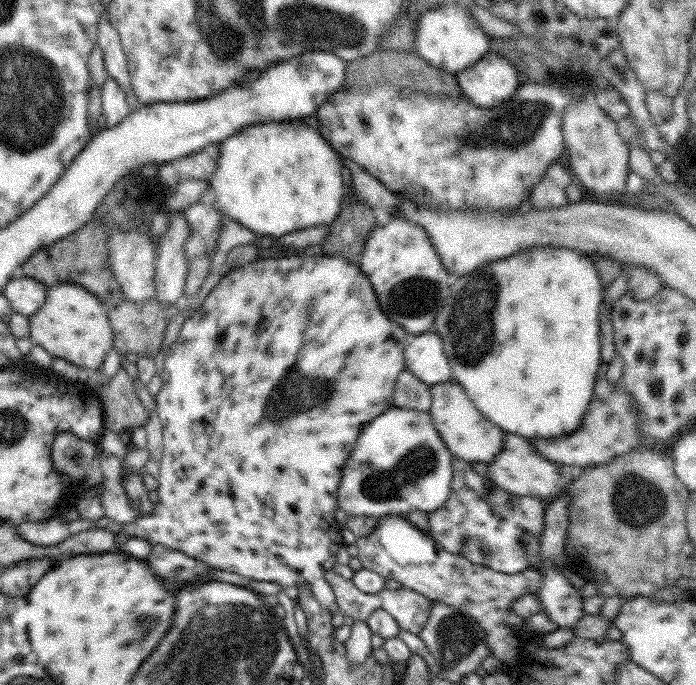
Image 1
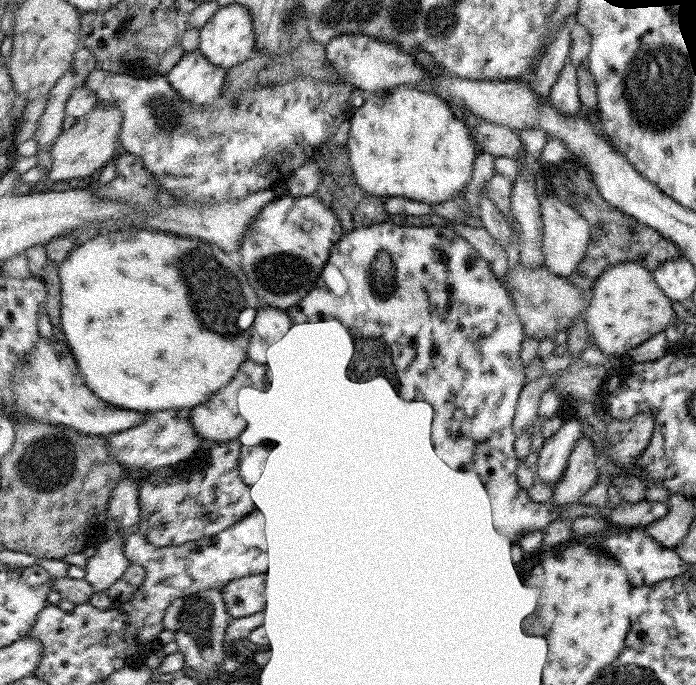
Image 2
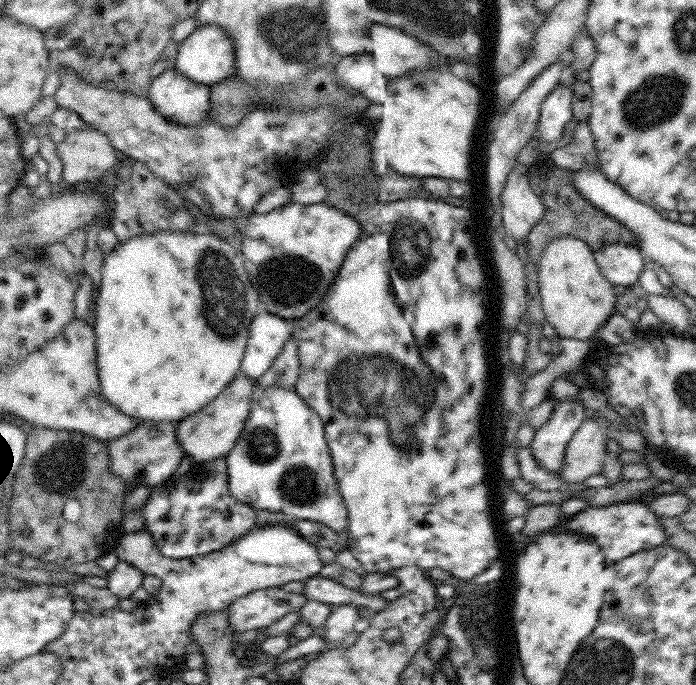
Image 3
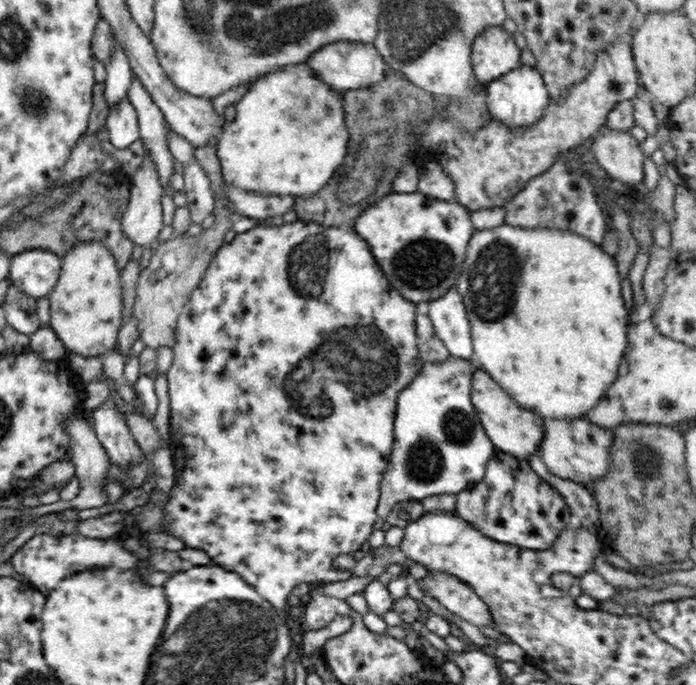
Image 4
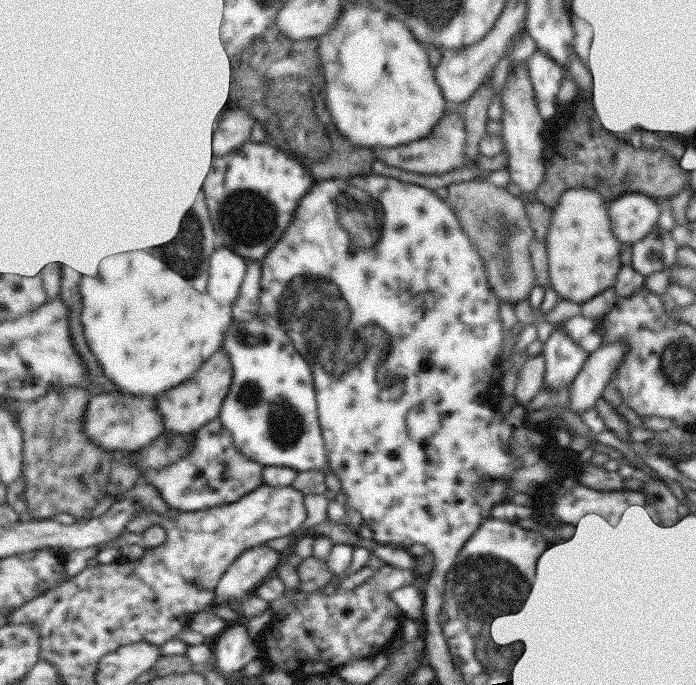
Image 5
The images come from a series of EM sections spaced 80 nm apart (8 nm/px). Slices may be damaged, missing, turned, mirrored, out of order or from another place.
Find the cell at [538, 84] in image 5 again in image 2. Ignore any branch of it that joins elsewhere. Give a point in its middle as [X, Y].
[563, 95]

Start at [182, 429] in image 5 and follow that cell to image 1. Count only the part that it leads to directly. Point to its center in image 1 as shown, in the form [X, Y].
[471, 439]

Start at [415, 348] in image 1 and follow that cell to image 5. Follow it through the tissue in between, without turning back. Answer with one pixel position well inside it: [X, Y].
[228, 270]

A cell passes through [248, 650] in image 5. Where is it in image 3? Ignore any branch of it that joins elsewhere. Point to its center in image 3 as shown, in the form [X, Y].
[212, 631]

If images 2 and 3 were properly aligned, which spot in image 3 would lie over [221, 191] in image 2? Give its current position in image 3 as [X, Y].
[229, 195]

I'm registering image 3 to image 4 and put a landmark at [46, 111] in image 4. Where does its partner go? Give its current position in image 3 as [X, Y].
[639, 112]

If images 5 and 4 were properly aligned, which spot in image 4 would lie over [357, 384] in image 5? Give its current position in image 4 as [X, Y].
[348, 415]

